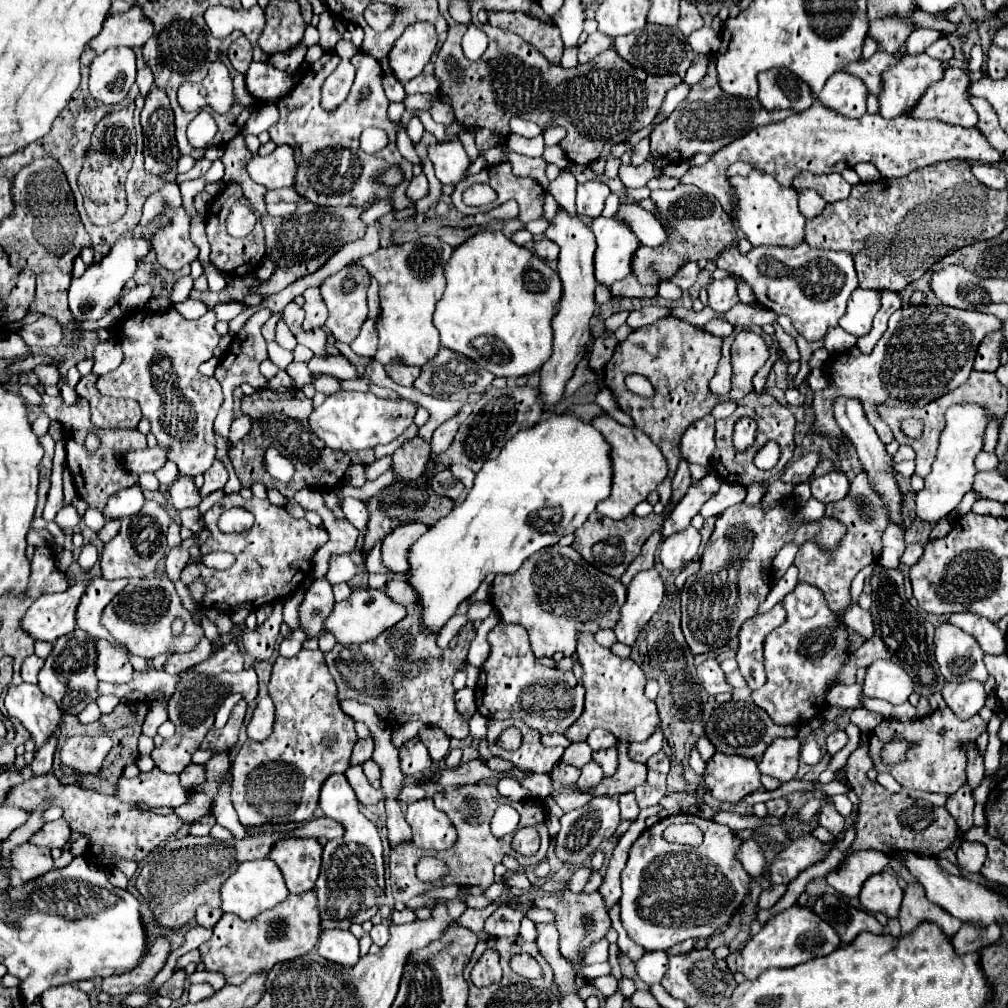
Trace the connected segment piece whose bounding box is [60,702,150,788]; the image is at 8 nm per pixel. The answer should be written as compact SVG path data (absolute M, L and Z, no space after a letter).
M128 702L128 704L118 704L118 706L114 708L112 714L104 714L104 716L100 716L98 722L92 722L92 724L80 724L74 716L68 714L68 716L64 716L66 726L62 724L60 734L62 734L62 736L74 736L74 734L78 734L78 736L102 736L102 734L110 736L112 742L114 742L114 746L112 746L110 754L108 754L106 760L104 760L100 778L104 778L106 784L114 788L114 784L120 780L124 768L126 768L128 764L134 764L136 758L140 756L140 752L138 752L138 738L140 738L140 728L142 728L142 722L144 722L148 710L150 710L148 702Z

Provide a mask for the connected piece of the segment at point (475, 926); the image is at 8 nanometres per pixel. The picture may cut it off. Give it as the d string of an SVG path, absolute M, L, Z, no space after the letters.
M496 904L492 906L486 906L484 910L476 910L476 908L468 908L460 918L458 918L458 924L464 926L464 928L470 928L472 932L480 934L482 932L482 926L484 926L484 920L496 910Z

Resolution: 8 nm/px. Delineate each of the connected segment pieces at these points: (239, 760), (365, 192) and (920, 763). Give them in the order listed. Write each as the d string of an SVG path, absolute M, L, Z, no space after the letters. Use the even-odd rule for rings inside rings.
M302 648L294 658L278 658L272 668L268 694L276 706L274 732L262 742L244 742L232 766L232 804L244 826L310 820L318 808L320 786L324 786L332 774L346 772L352 748L358 740L352 718L340 710L336 684L324 666L324 654L320 650Z
M328 50L322 54L322 58L306 68L306 74L300 78L300 82L286 94L286 98L278 100L280 120L268 130L274 144L290 144L296 152L296 162L300 166L296 174L294 188L300 196L306 196L310 202L318 206L364 206L374 204L378 200L390 200L394 210L406 210L414 208L414 202L406 198L406 188L412 180L412 162L402 158L402 154L396 148L396 134L400 130L398 124L388 120L386 108L388 98L384 96L382 88L382 68L380 62L368 54L356 54L352 58L352 64L356 68L356 80L348 94L348 98L334 110L324 110L320 106L320 90L324 80L332 74L332 68L336 68L340 62L338 54L334 50ZM362 90L368 90L368 94L362 98ZM368 126L386 130L388 138L392 134L392 146L388 144L384 150L376 154L364 154L360 148L360 132ZM398 164L404 170L404 182L392 190L392 194L386 194L388 190L380 186L374 180L374 174L382 172L384 166Z
M950 708L936 710L930 716L908 720L908 722L896 722L896 720L882 720L870 734L870 758L874 762L876 772L890 772L906 790L922 790L922 792L938 792L938 794L952 794L966 782L966 756L958 748L958 742L962 740L976 740L986 730L986 722L976 714L970 720L960 720L954 716ZM894 734L900 734L908 740L914 740L918 748L908 752L906 762L900 766L882 766L880 762L880 748L886 740L890 740Z

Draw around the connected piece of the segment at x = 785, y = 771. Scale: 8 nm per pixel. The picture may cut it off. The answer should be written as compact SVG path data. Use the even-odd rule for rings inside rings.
M778 738L758 760L758 770L780 782L788 782L798 772L800 742L796 738Z

